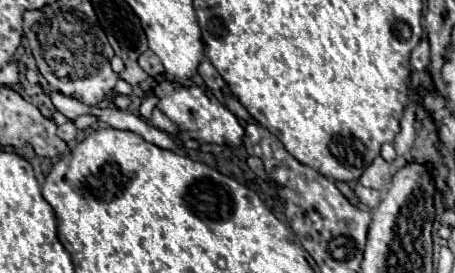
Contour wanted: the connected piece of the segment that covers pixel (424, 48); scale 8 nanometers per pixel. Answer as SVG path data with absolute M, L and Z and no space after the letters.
M422 39L418 43L418 47L412 51L410 55L410 71L416 73L416 71L422 71L426 65L430 63L430 47L428 47L428 41Z

